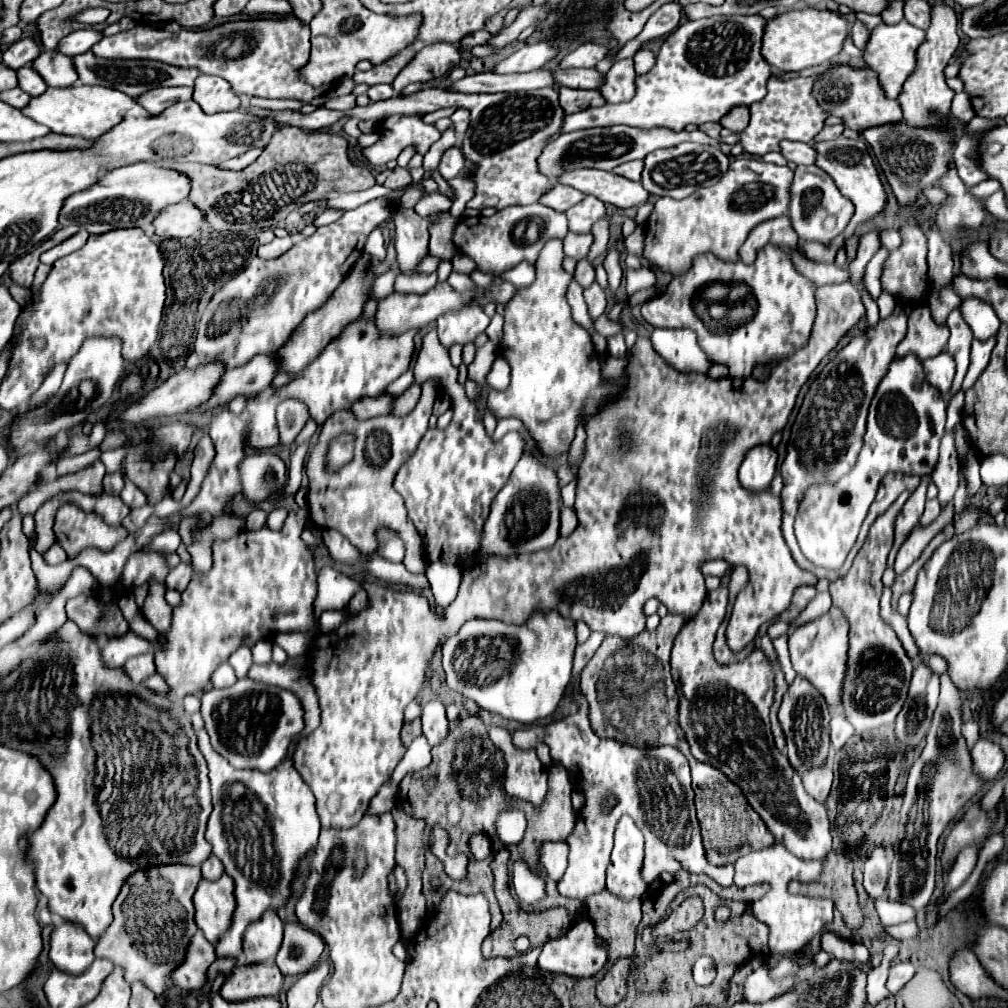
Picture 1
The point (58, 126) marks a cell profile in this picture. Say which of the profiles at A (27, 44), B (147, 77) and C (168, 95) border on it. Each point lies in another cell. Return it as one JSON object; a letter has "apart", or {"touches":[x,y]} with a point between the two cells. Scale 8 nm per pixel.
{"A":"apart","B":{"touches":[107,86]},"C":{"touches":[143,106]}}

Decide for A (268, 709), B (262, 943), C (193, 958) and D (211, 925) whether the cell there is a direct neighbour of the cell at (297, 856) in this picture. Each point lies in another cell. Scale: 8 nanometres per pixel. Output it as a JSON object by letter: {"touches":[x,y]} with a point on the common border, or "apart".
{"A":{"touches":[230,763]},"B":{"touches":[251,924]},"C":{"touches":[215,951]},"D":{"touches":[235,908]}}

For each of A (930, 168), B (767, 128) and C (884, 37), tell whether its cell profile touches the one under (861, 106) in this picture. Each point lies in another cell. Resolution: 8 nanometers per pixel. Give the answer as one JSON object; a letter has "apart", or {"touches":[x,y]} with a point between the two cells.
{"A":{"touches":[881,125]},"B":{"touches":[816,98]},"C":{"touches":[880,85]}}

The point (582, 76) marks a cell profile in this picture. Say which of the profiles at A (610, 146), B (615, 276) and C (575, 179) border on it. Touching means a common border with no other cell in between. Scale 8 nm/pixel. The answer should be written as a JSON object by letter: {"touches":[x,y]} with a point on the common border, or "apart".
{"A":"apart","B":"apart","C":"apart"}

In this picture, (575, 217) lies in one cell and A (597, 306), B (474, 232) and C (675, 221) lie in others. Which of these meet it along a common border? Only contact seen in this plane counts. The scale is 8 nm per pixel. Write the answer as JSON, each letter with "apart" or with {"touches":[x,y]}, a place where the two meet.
{"A":"apart","B":{"touches":[567,221]},"C":"apart"}

